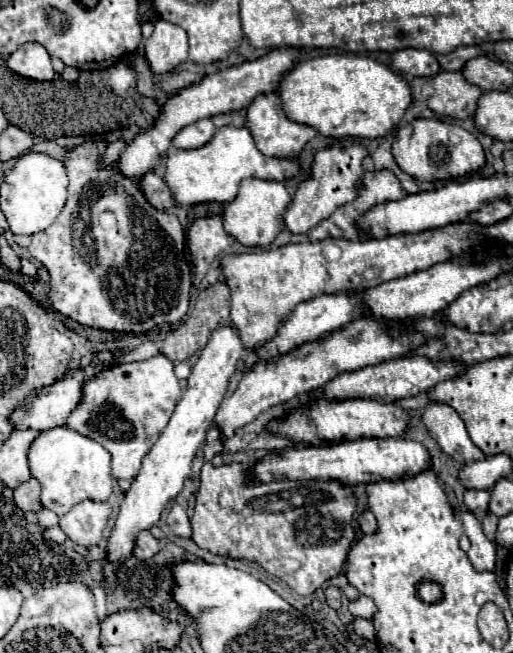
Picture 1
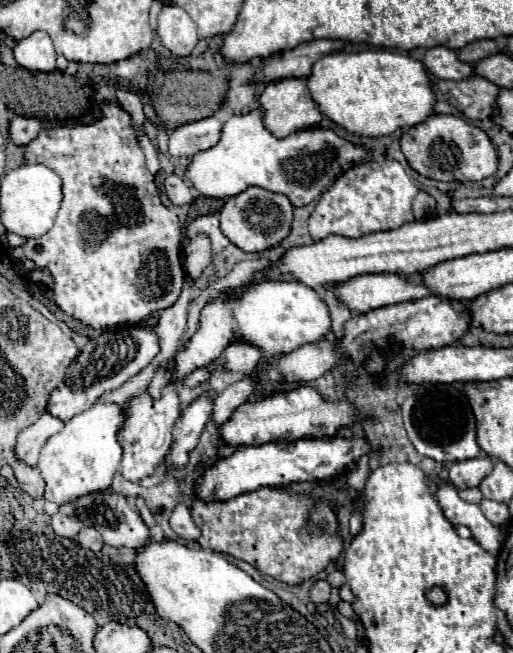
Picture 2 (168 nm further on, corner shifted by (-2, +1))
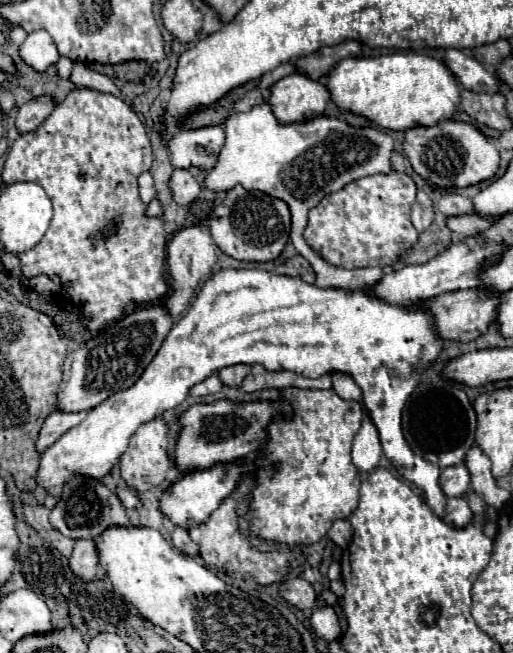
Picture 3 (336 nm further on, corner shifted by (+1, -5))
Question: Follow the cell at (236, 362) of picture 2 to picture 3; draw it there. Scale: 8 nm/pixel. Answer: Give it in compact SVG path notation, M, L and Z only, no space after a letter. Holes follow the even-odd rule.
M234 364L234 366L222 368L222 370L218 372L218 376L220 376L220 380L222 380L226 386L238 388L238 386L242 384L242 380L246 378L246 374L250 372L250 368L252 368L252 366L248 366L248 364Z

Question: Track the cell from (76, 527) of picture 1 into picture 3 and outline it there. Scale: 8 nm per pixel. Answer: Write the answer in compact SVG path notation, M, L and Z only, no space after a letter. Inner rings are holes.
M76 540L74 552L70 556L70 568L82 580L92 580L96 576L98 550L92 540Z

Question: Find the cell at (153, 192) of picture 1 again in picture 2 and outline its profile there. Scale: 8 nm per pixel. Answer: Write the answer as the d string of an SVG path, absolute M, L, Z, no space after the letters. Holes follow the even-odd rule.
M169 174L169 176L165 178L163 186L165 186L165 192L167 192L169 200L171 200L175 206L189 204L189 202L193 202L193 198L195 198L191 186L189 186L181 176L177 176L177 174Z

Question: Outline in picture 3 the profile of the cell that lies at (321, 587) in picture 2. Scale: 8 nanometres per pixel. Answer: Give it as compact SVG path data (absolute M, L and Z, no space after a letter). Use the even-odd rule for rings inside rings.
M304 578L284 580L280 584L280 596L284 600L288 600L290 604L294 604L296 608L300 608L300 610L316 606L316 592L314 592L312 584Z

